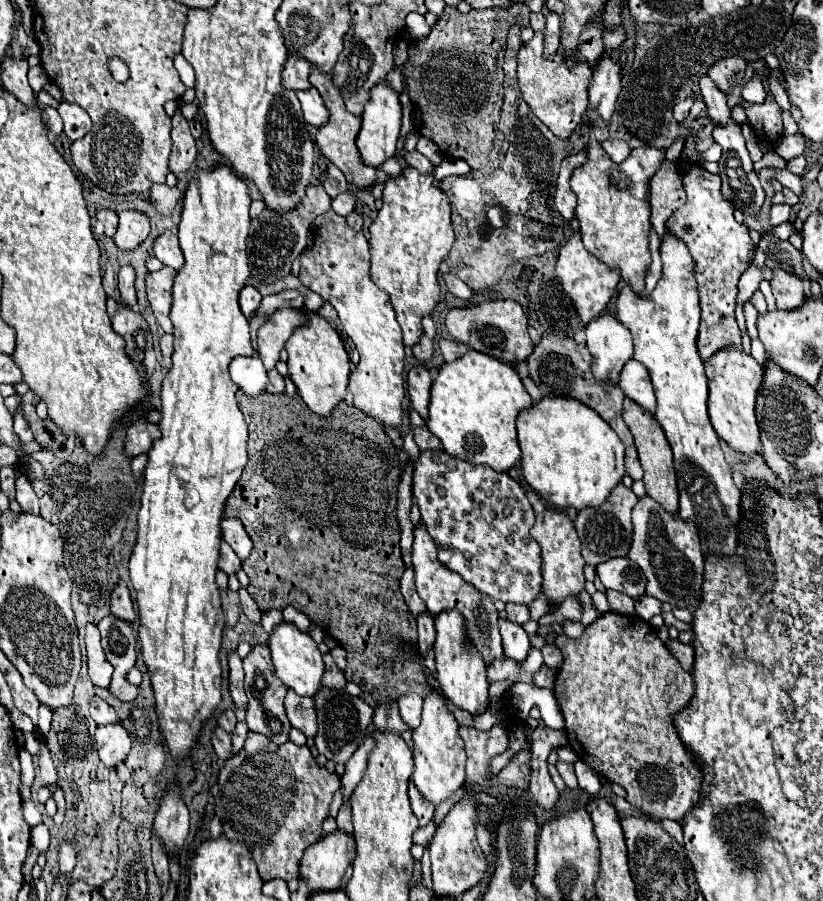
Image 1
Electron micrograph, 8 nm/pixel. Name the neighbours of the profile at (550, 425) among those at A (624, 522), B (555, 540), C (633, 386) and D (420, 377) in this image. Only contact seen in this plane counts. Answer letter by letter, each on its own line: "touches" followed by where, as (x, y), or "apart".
A: touches (603, 502)
B: touches (556, 508)
C: apart
D: apart

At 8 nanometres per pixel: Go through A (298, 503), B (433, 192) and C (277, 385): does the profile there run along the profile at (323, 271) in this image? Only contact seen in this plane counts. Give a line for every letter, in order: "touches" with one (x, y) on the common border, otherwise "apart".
A: touches (368, 415)
B: touches (386, 292)
C: apart

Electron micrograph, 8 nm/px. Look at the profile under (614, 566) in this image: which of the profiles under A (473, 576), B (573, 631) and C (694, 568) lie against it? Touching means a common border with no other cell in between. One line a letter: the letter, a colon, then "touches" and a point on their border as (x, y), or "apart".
A: apart
B: apart
C: touches (641, 571)

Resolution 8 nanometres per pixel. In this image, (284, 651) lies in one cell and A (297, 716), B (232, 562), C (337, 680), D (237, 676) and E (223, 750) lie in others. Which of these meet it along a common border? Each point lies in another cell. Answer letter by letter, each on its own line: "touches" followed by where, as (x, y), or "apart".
A: touches (297, 693)
B: apart
C: touches (323, 670)
D: apart
E: apart

